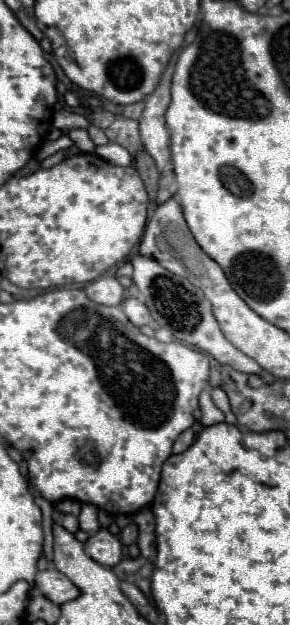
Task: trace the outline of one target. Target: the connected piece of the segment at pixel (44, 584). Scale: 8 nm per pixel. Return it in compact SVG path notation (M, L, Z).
M55 568L37 572L35 586L53 604L63 604L63 602L75 600L75 596L79 596L79 588L75 588L75 584L71 584L71 580Z

